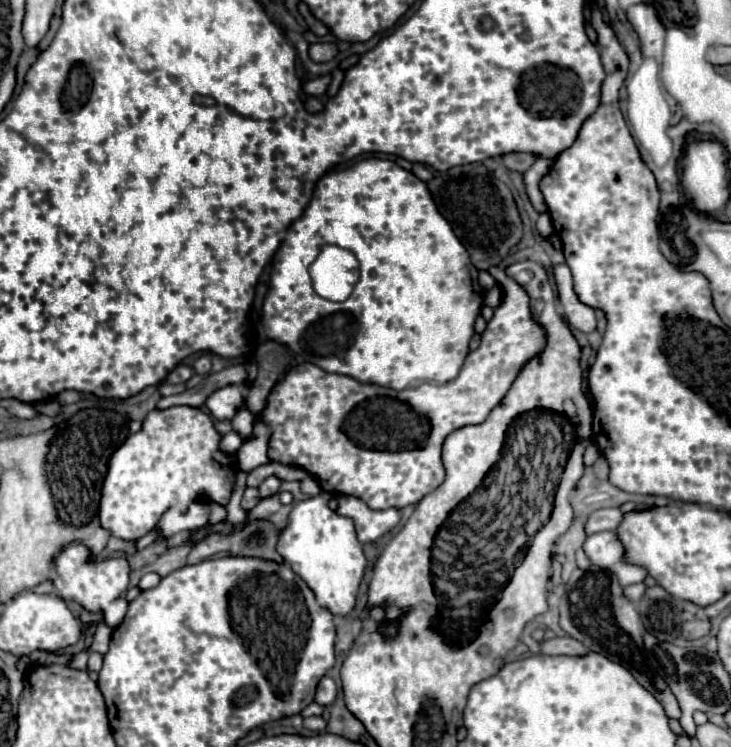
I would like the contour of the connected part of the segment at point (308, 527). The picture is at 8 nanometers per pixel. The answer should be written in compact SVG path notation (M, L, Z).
M327 492L299 502L289 516L289 524L279 538L277 550L291 566L291 570L295 570L315 592L321 606L329 608L333 614L349 614L355 606L367 558L361 548L363 544L355 536L351 518L337 514L327 506L327 502Z

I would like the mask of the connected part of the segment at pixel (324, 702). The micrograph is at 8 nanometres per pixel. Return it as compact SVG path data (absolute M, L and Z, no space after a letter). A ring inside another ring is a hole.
M325 676L319 682L317 694L315 694L315 702L321 704L321 706L331 706L335 702L335 696L337 696L337 686L335 686L335 682L329 676Z

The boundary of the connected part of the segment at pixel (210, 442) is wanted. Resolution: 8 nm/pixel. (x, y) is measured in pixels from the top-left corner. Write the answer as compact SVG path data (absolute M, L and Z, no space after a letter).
M175 406L149 412L143 430L131 434L109 460L99 504L101 526L119 538L135 540L153 530L161 514L171 506L185 512L187 504L197 498L211 498L227 506L233 492L231 460L237 458L223 454L219 440L221 434L199 408Z

